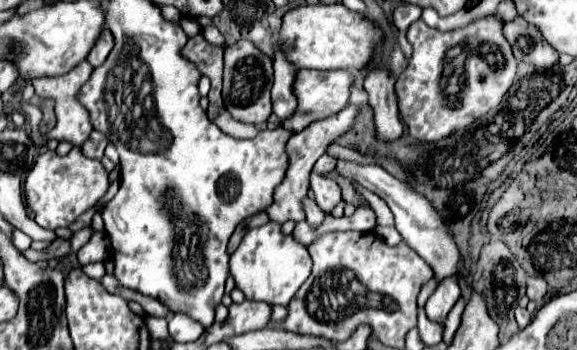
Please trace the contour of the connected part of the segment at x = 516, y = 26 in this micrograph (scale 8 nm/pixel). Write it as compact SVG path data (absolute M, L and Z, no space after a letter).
M521 16L505 22L503 32L519 62L527 62L543 70L559 66L559 52L549 42L545 42L541 32Z

